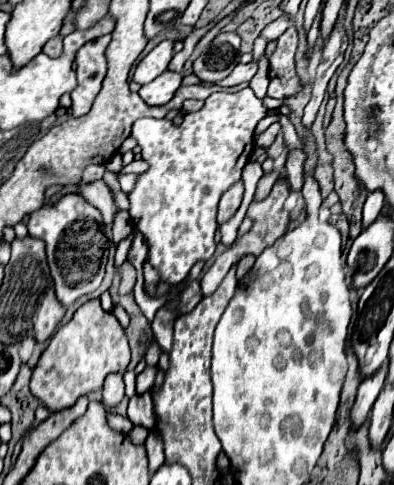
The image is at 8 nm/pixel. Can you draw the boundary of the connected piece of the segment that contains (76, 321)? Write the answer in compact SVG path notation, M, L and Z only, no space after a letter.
M89 300L79 306L73 318L57 330L49 346L41 354L33 376L31 392L37 396L51 412L69 408L79 396L103 388L103 380L111 372L125 372L131 360L131 350L123 326L119 320L101 308L99 300Z

